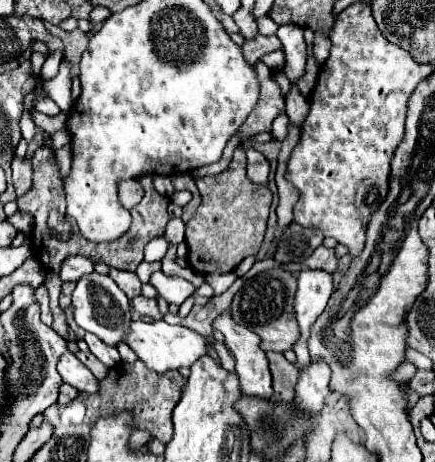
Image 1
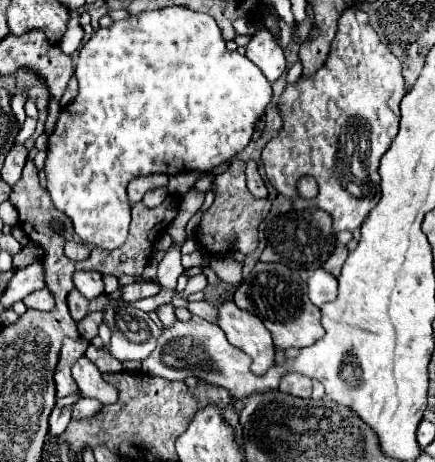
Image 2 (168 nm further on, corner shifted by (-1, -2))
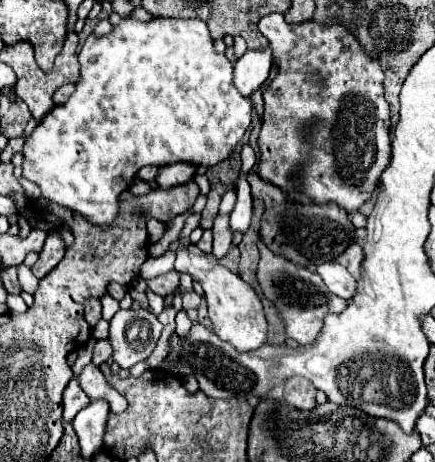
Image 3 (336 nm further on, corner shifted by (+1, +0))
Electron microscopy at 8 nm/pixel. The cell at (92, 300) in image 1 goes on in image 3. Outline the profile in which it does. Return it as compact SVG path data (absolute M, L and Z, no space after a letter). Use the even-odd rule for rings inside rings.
M142 309L138 317L132 311L132 321L110 321L110 345L114 349L112 359L122 367L130 369L138 361L146 359L150 351L154 351L154 343L158 343L162 335L162 323L154 313Z

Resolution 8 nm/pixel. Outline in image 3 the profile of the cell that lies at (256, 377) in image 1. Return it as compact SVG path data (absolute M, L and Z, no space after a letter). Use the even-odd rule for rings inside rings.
M190 245L184 251L176 251L174 269L182 271L182 273L188 273L196 283L202 285L204 297L206 297L206 303L208 303L208 313L210 313L210 319L212 319L212 329L216 331L216 335L222 341L230 343L232 347L236 347L242 353L254 351L254 349L266 345L268 323L266 323L266 317L264 317L262 303L260 303L258 295L238 275L234 275L226 267L222 267L214 259L214 255L206 255L196 245Z

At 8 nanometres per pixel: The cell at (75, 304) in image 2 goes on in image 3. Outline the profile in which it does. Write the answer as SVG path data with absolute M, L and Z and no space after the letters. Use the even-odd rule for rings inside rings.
M86 299L86 303L84 303L84 317L86 317L90 327L94 327L100 321L100 311L102 311L100 299Z

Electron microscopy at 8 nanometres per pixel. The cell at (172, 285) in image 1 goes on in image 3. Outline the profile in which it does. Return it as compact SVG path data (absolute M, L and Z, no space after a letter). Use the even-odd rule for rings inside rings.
M229 215L217 216L214 220L212 254L219 260L224 257L232 244L230 233Z

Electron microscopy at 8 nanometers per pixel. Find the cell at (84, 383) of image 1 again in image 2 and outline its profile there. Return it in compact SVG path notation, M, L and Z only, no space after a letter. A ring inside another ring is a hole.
M86 357L76 361L76 365L72 367L72 375L78 383L82 397L98 399L104 405L118 401L118 389L114 385L106 383L102 379L102 373L98 371L98 367L92 365L92 361L88 361Z

